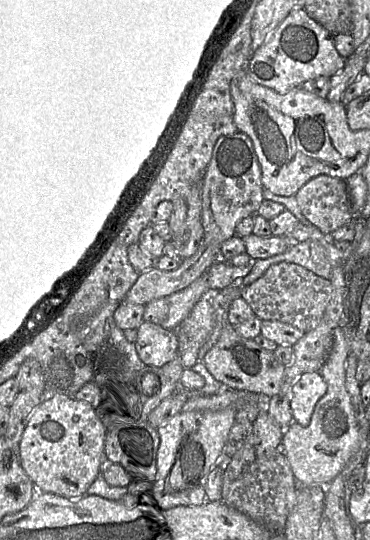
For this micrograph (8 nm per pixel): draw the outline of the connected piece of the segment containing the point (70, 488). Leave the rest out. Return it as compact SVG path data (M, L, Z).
M73 397L44 399L30 414L19 444L21 466L35 486L36 494L53 494L76 500L105 467L104 425L91 404Z

